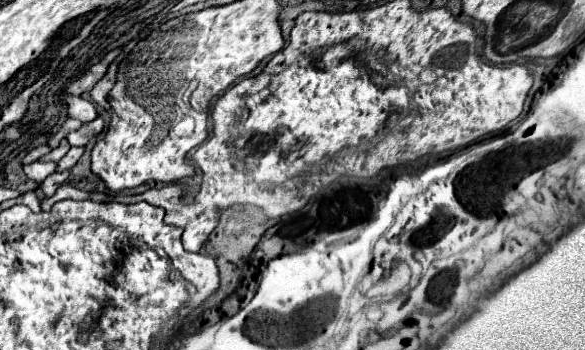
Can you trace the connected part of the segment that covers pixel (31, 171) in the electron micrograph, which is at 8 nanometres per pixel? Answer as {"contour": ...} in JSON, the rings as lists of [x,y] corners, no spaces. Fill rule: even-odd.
{"contour":[[[37,161],[37,163],[31,163],[31,165],[23,167],[25,175],[31,181],[37,181],[37,183],[41,183],[41,179],[45,179],[47,175],[51,175],[55,169],[57,169],[55,163],[45,163],[45,161]]]}

